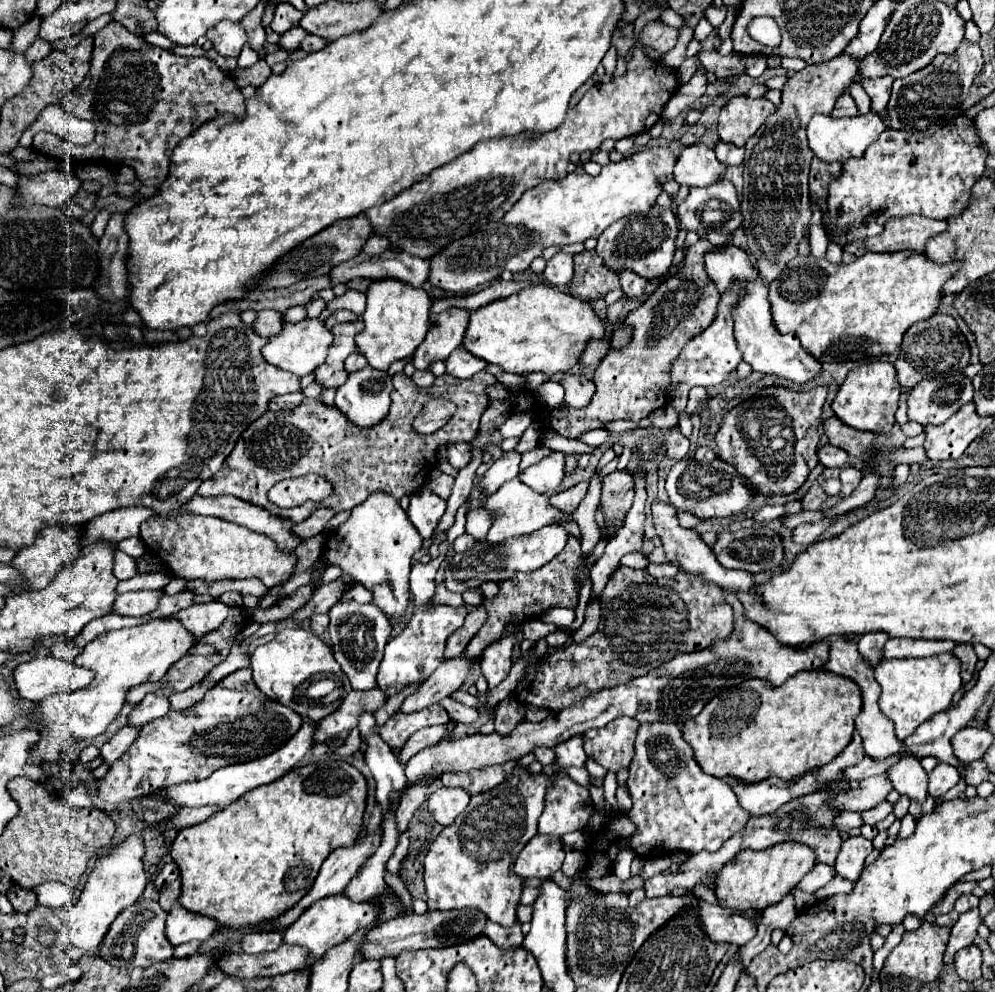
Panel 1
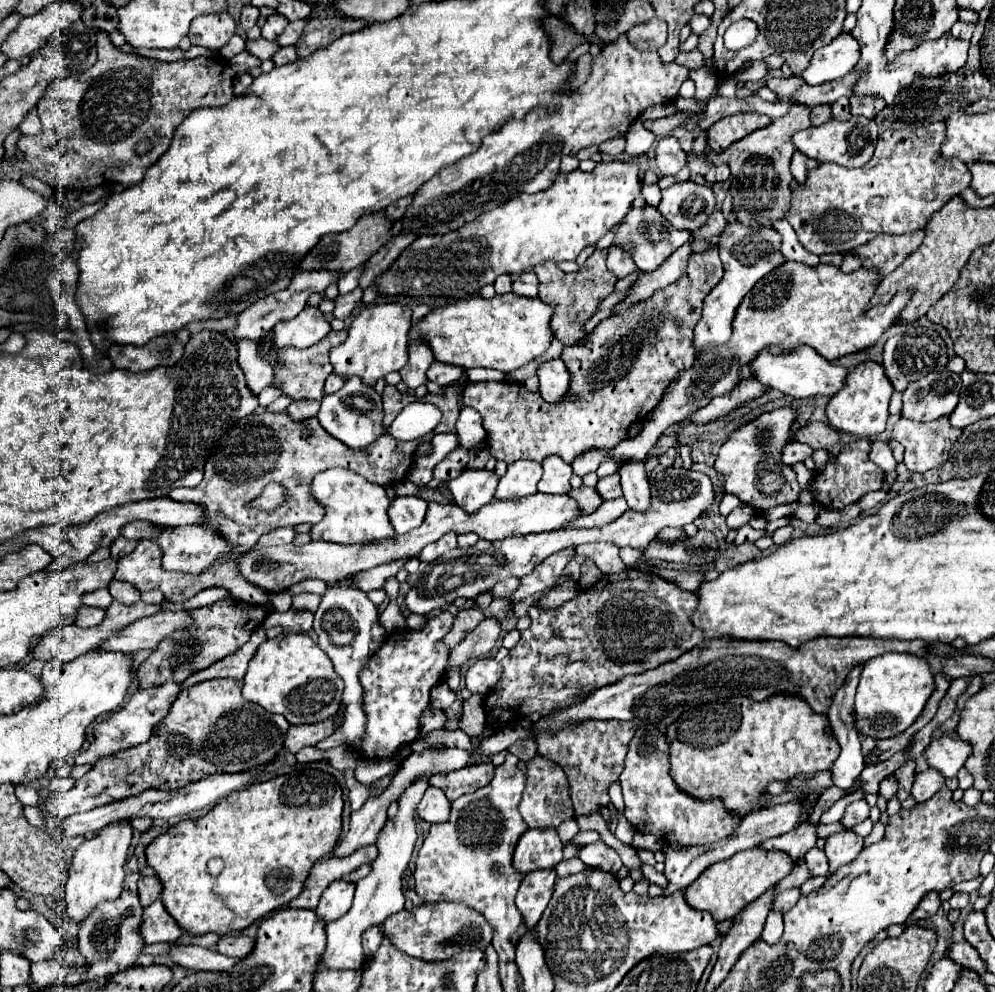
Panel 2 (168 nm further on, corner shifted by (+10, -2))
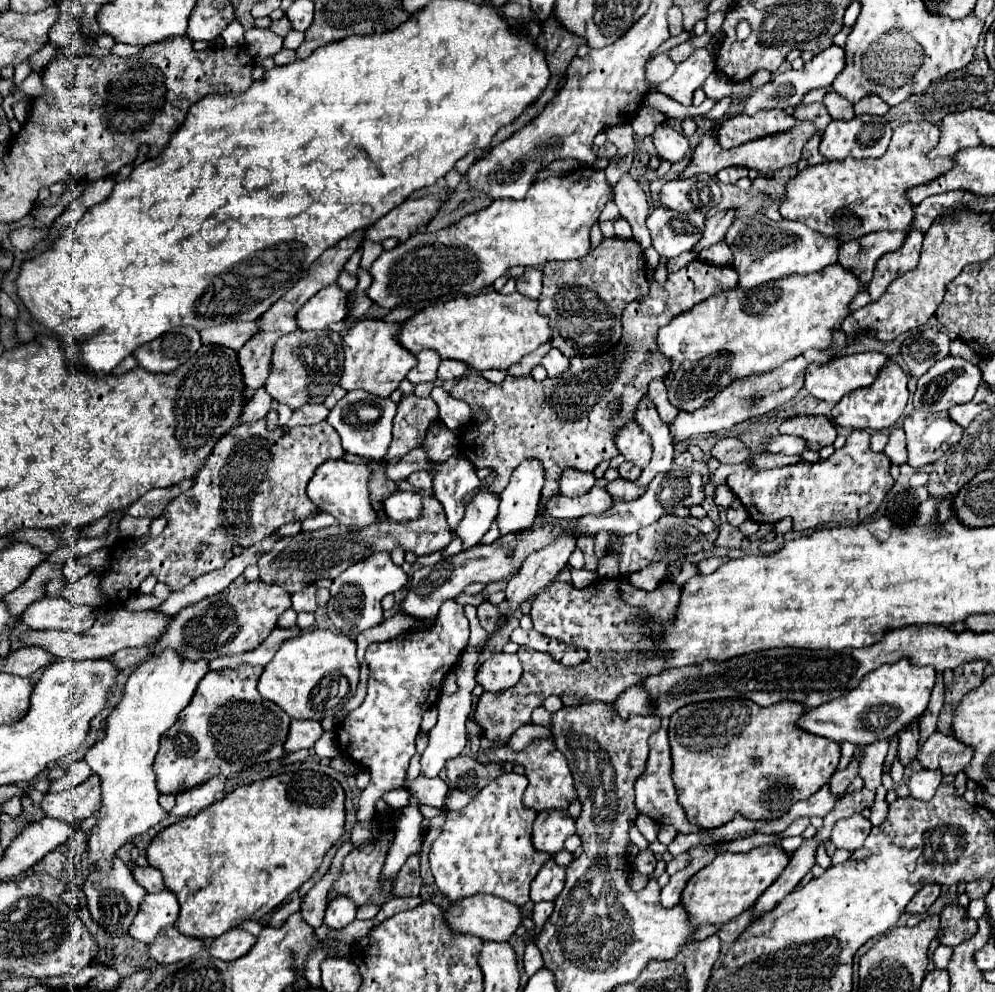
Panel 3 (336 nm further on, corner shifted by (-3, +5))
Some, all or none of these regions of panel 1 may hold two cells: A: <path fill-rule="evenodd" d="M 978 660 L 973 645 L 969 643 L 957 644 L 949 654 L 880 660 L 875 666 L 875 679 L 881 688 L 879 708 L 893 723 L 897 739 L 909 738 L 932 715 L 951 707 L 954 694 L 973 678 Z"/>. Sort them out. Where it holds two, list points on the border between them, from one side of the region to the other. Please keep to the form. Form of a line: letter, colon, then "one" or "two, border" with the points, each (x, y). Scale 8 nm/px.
A: two, border (952, 652), (960, 663), (960, 675), (963, 684)

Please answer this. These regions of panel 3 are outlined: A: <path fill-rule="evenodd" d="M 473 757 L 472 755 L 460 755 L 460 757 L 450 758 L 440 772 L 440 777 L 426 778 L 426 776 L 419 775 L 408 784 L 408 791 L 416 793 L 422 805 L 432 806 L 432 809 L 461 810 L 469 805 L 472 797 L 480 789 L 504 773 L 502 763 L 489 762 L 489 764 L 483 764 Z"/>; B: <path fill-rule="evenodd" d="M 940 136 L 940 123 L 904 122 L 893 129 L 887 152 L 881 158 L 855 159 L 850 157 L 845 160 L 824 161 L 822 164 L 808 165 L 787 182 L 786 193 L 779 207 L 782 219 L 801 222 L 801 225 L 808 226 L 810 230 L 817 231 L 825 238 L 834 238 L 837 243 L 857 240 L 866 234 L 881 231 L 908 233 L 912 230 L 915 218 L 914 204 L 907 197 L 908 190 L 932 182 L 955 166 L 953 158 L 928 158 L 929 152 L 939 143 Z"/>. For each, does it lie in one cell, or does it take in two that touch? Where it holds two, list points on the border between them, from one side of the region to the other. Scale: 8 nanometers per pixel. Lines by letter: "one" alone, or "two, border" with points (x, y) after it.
A: two, border (439, 777), (448, 787), (447, 797), (444, 800), (444, 809)
B: one

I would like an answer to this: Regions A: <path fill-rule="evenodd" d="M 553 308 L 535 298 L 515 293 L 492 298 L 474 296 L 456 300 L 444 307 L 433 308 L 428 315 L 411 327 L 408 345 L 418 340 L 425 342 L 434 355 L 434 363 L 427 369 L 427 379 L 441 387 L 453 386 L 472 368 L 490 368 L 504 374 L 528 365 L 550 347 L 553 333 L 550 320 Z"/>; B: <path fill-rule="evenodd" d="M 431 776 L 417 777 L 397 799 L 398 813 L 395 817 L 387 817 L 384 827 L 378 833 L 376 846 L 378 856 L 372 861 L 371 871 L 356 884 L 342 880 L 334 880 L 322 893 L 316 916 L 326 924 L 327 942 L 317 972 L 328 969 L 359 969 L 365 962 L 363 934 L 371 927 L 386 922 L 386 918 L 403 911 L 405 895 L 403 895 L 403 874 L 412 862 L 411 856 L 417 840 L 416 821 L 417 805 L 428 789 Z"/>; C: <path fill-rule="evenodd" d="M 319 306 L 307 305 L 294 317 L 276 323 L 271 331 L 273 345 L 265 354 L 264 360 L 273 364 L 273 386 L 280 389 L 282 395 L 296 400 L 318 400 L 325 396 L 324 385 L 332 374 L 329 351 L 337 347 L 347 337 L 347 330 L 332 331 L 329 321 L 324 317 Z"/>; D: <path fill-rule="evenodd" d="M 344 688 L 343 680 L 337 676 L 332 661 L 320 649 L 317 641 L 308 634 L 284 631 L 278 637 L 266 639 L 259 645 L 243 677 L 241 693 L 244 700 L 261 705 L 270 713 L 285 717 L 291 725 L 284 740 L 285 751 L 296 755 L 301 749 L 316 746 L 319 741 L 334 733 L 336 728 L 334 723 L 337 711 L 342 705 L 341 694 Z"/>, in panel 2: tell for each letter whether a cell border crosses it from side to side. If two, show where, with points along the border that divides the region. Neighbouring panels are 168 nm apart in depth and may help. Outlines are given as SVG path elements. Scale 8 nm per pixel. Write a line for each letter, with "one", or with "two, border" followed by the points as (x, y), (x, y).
A: two, border (435, 361), (456, 364), (466, 370)
B: two, border (355, 884), (349, 908), (344, 914), (326, 924)
C: two, border (331, 331), (305, 348), (284, 345), (274, 353), (273, 363)
D: two, border (335, 716), (332, 715), (317, 722), (291, 726)

